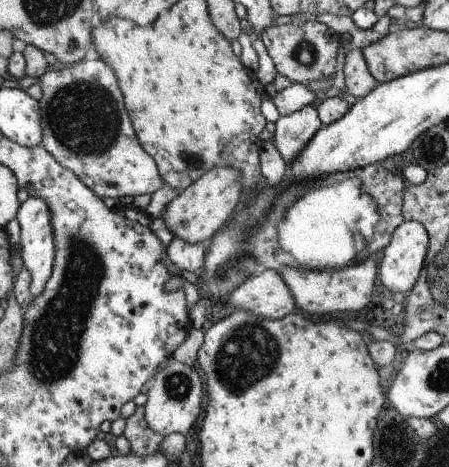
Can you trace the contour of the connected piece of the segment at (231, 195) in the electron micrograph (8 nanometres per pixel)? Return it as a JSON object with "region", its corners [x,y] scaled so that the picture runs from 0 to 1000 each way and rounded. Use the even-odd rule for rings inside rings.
{"region":[[[483,355],[463,364],[448,381],[428,390],[365,445],[359,463],[385,505],[416,522],[465,518],[468,510],[517,467],[532,430],[539,430],[541,398],[532,385],[532,360]]]}

